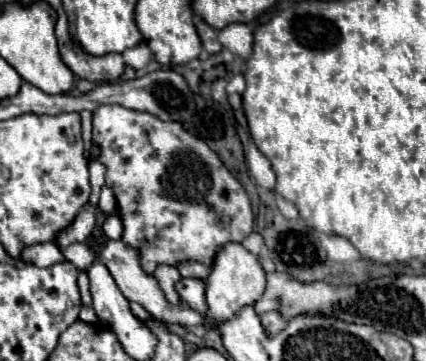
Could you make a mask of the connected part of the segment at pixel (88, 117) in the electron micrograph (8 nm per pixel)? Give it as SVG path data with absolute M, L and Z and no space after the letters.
M88 110L80 112L82 116L82 138L86 144L86 158L90 158L90 144L92 144L92 114Z

